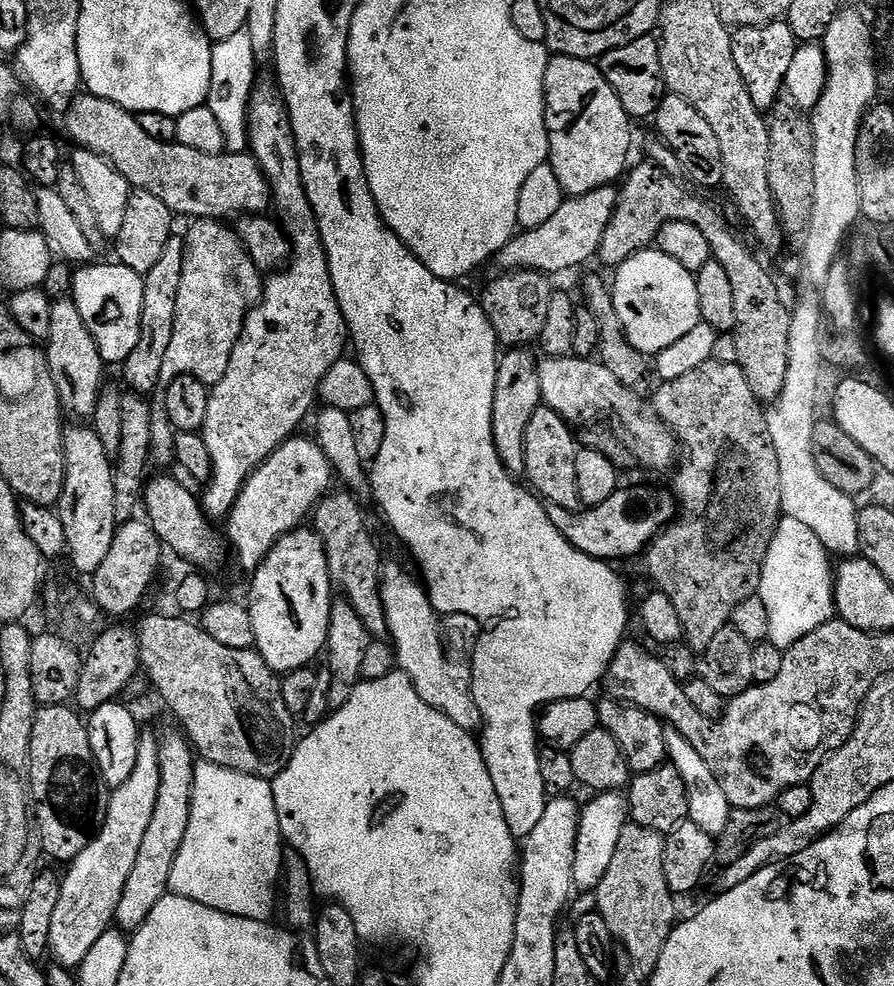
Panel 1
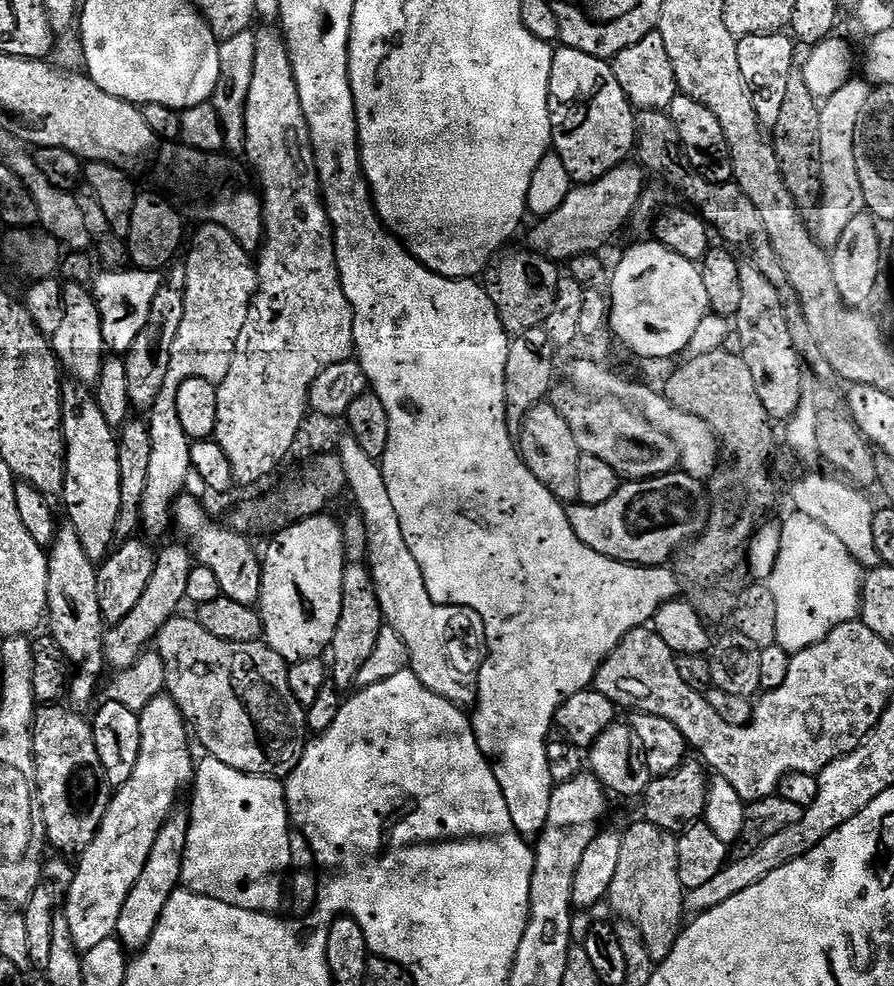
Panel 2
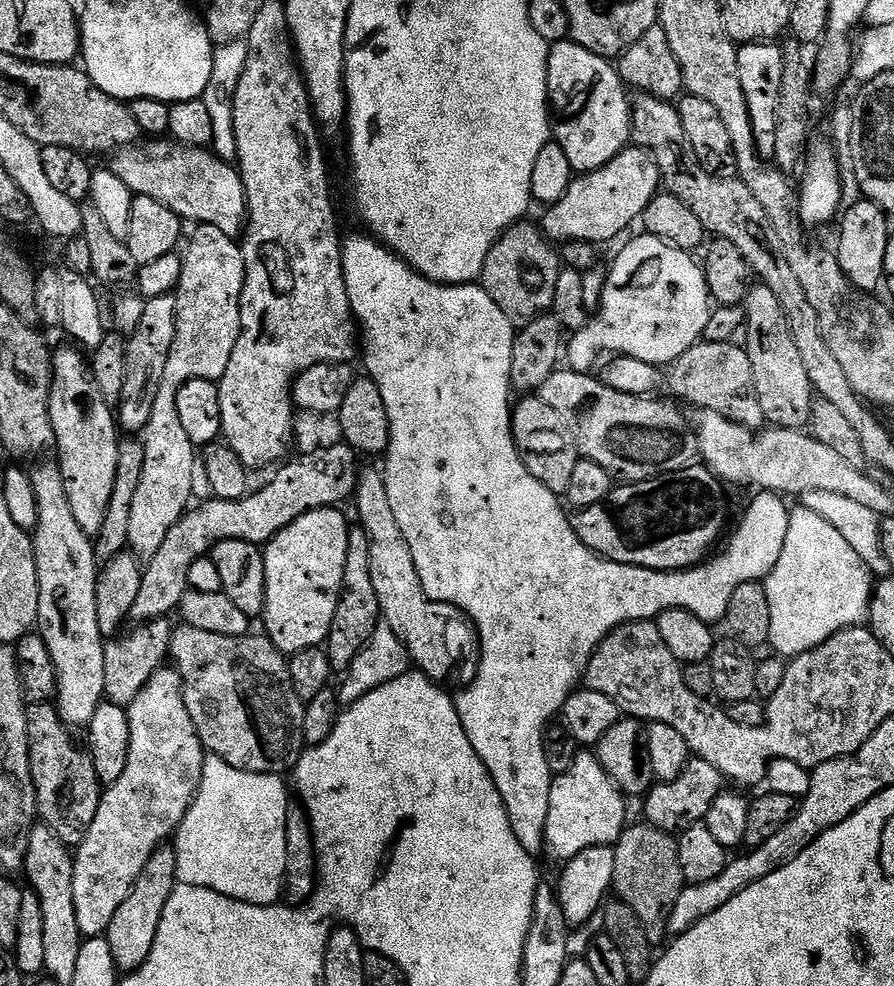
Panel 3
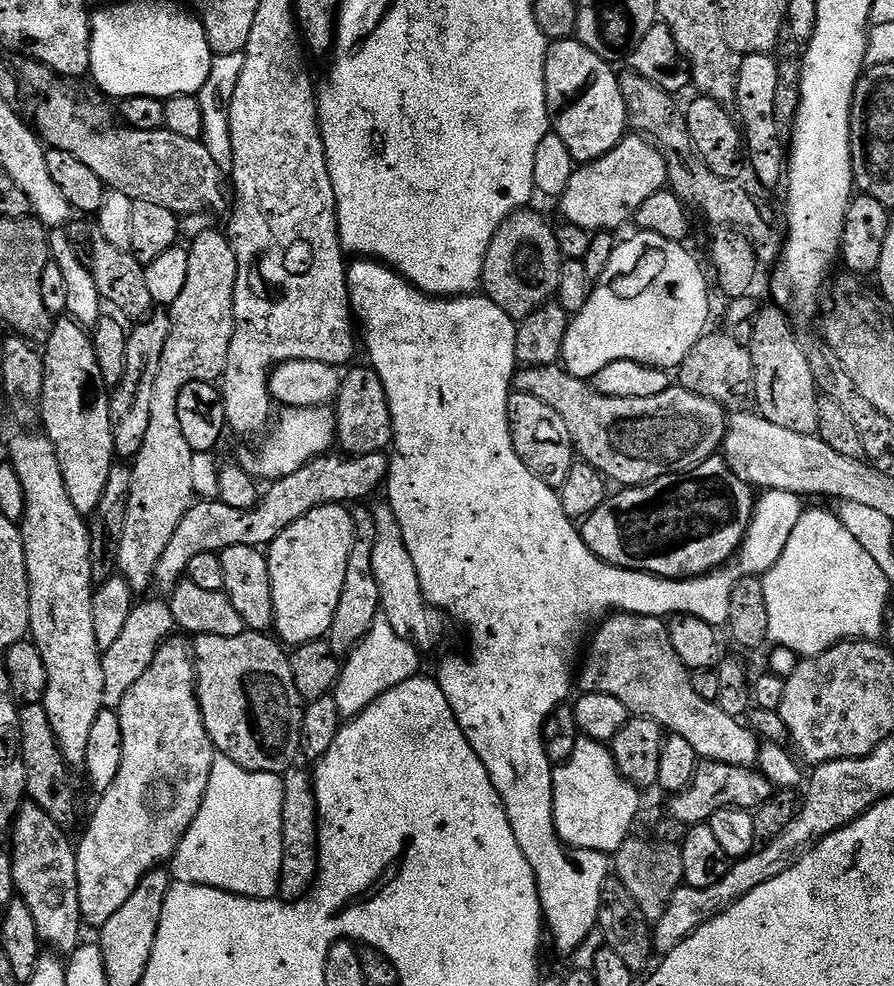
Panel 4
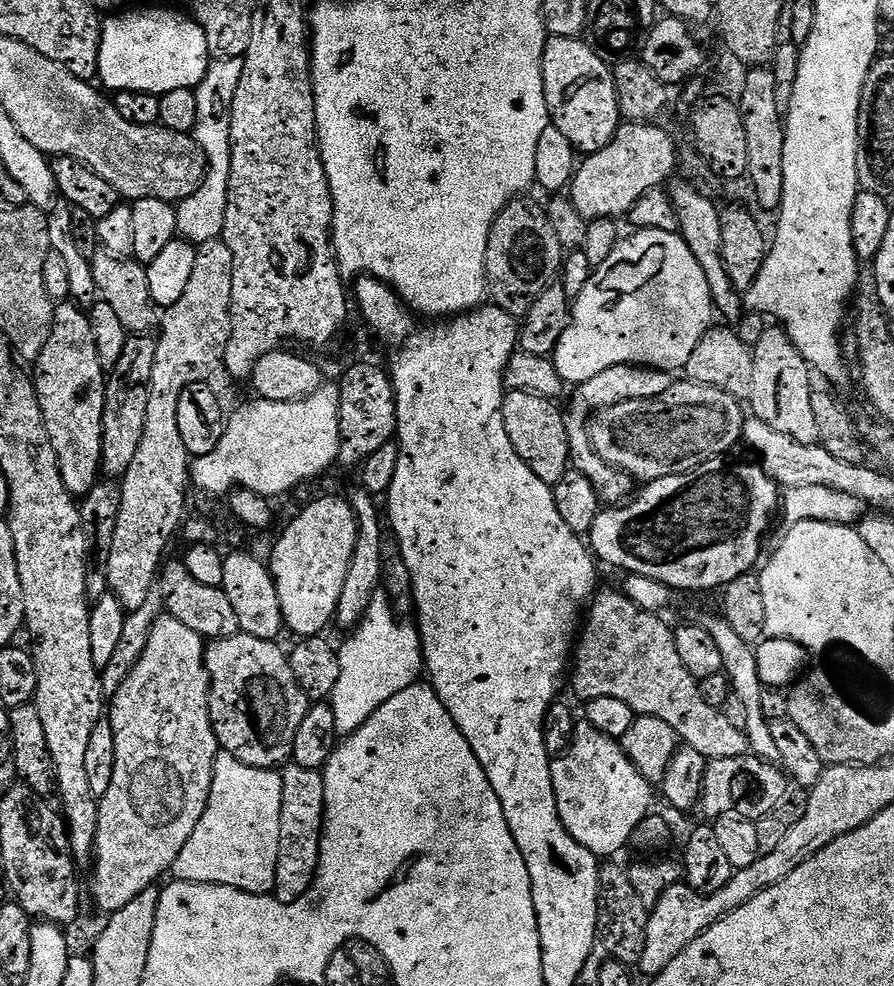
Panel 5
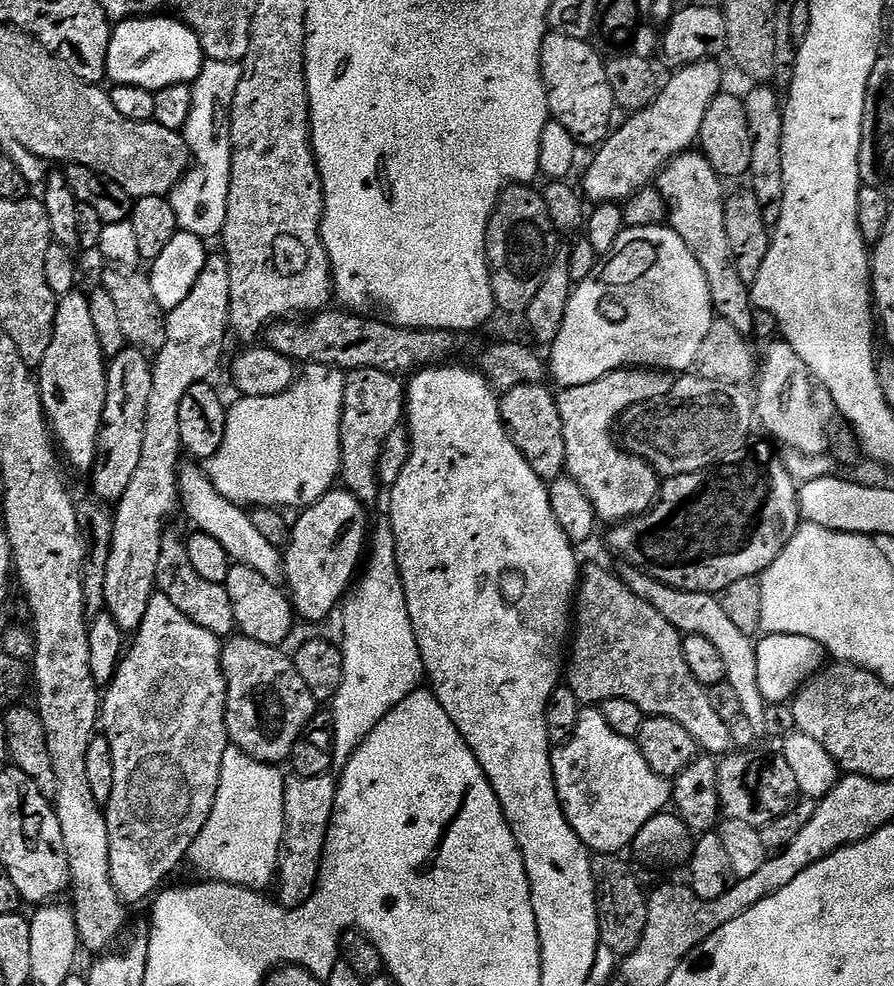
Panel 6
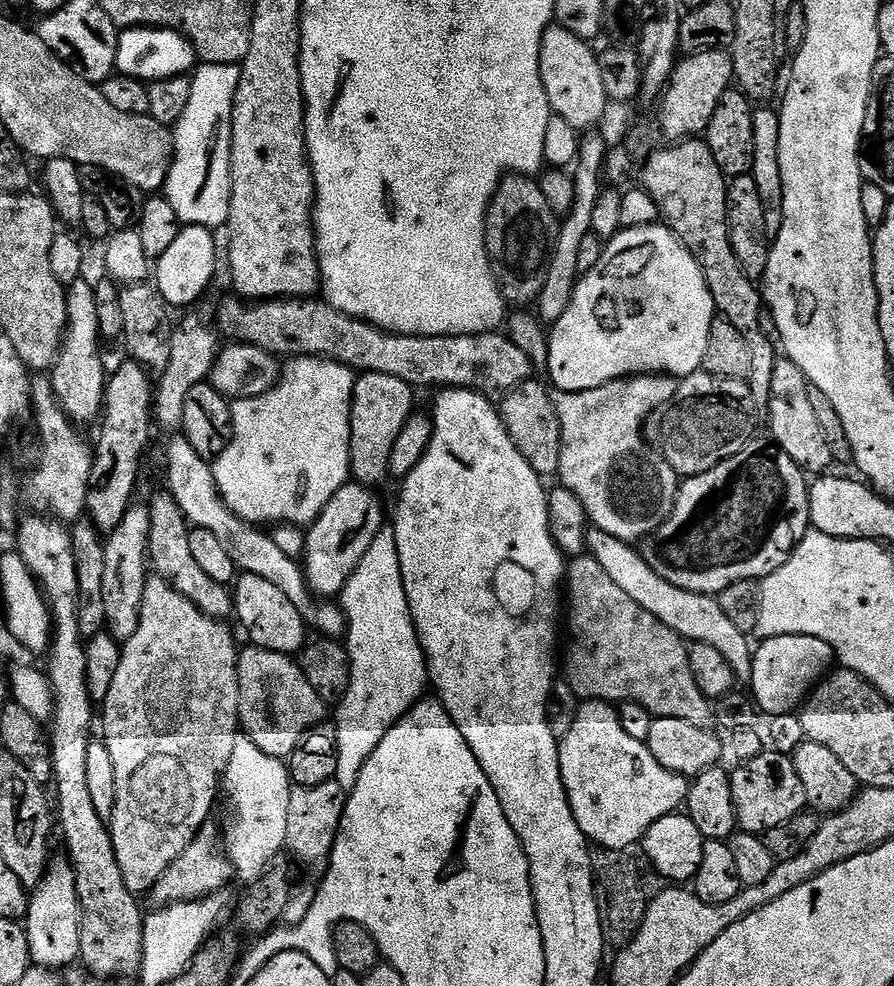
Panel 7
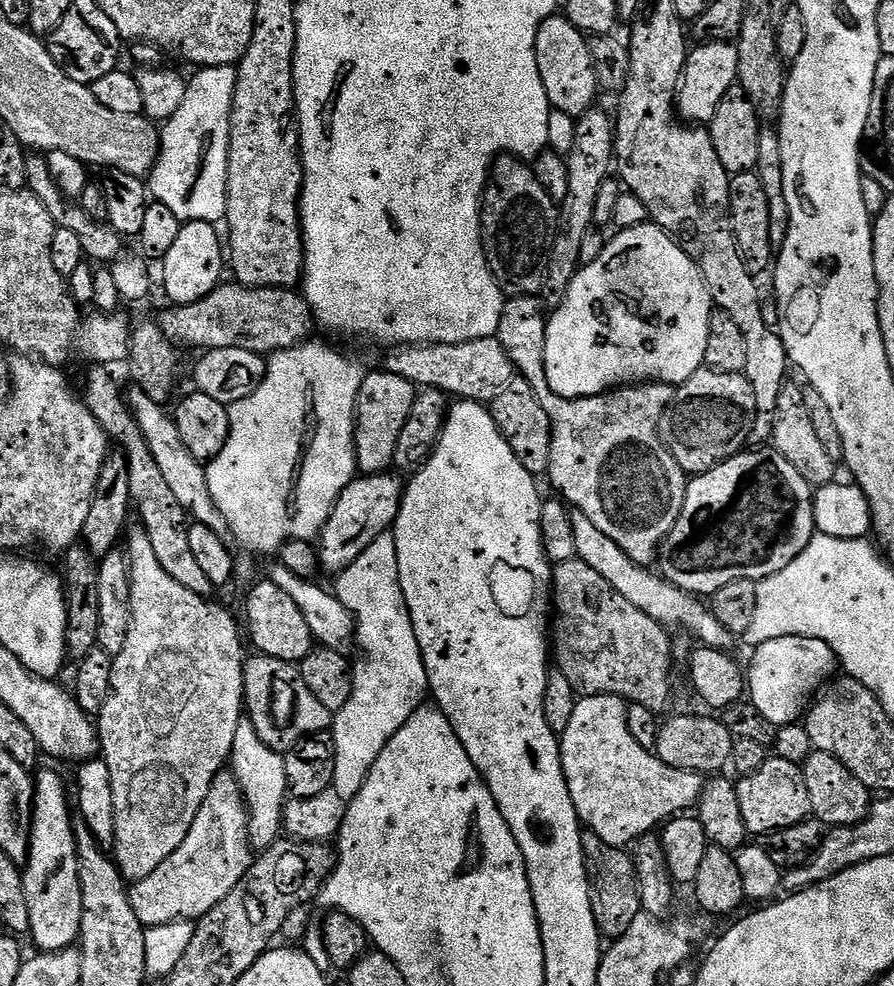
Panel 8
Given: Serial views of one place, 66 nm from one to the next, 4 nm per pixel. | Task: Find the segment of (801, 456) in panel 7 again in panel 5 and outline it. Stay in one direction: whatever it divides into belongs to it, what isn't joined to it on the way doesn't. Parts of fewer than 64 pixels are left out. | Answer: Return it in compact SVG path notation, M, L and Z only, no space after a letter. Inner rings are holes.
M768 326L758 344L752 346L754 358L754 383L750 389L750 412L781 434L789 435L795 442L819 445L818 422L814 418L814 406L810 402L814 385L813 369L802 358L794 342L783 328Z

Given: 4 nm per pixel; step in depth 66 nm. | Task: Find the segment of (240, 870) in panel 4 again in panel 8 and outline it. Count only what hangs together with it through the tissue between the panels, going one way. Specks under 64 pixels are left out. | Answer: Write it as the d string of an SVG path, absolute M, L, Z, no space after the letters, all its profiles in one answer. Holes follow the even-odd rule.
M241 718L238 722L238 731L234 734L230 771L240 783L240 789L244 791L244 803L248 806L248 839L253 849L269 848L282 836L288 787L284 773L284 758L281 753L266 746L262 738L258 738L258 730L247 718Z

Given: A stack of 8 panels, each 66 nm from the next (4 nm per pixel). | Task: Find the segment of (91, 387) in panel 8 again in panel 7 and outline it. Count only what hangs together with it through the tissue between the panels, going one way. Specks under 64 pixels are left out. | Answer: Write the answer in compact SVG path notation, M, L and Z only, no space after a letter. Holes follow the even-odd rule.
M160 490L152 496L152 501L146 504L150 514L150 534L148 535L149 565L153 573L167 582L176 593L182 594L188 601L194 602L203 613L212 619L226 620L234 612L234 605L229 589L207 577L199 567L199 563L191 556L187 520L181 507L167 490Z

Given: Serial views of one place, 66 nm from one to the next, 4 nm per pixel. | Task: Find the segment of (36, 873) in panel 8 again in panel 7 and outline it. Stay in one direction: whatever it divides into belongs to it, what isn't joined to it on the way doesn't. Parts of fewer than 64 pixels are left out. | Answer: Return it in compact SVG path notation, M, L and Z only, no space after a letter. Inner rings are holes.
M53 855L49 859L40 883L31 889L26 917L33 965L53 970L64 970L67 964L77 963L80 955L80 907L76 879L71 863L60 856Z

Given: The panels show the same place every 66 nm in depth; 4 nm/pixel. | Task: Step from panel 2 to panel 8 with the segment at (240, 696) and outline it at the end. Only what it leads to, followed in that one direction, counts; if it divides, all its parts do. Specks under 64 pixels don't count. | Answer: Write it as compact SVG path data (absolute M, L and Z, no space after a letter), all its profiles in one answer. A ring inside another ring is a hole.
M259 654L249 655L244 662L244 707L247 719L258 730L258 738L281 754L299 740L327 733L334 719L334 713L310 694L310 686L302 682L297 665Z

